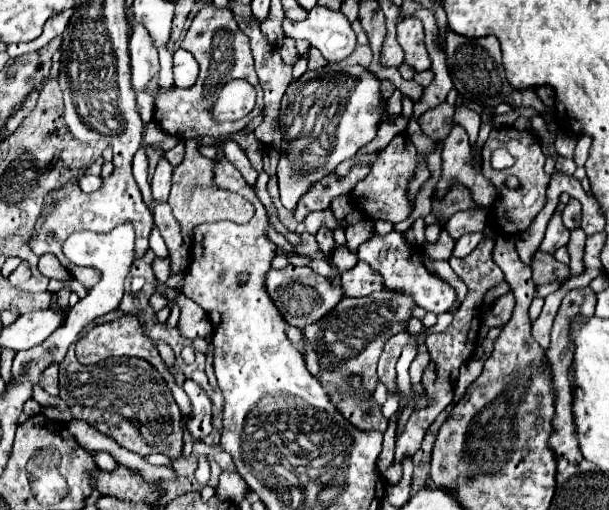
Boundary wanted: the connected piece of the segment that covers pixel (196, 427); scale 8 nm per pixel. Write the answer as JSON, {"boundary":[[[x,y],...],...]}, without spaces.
{"boundary":[[[185,379],[183,383],[183,389],[191,401],[191,413],[189,413],[189,419],[185,423],[185,429],[197,439],[205,439],[213,425],[211,425],[211,401],[209,397],[205,395],[205,391],[193,381],[193,379]]]}

